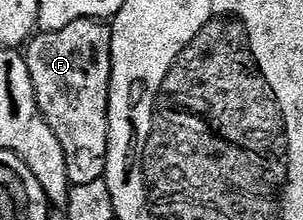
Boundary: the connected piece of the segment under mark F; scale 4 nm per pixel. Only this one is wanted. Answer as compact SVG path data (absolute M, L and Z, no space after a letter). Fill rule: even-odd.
M82 18L60 30L39 32L26 43L25 57L39 110L65 152L67 181L74 187L102 179L107 173L110 29L102 21Z

